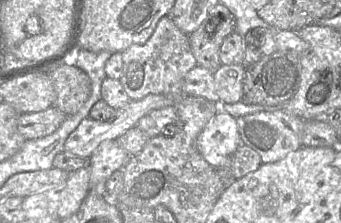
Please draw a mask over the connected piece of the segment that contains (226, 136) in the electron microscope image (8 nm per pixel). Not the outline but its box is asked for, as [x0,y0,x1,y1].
[197,110,241,167]

